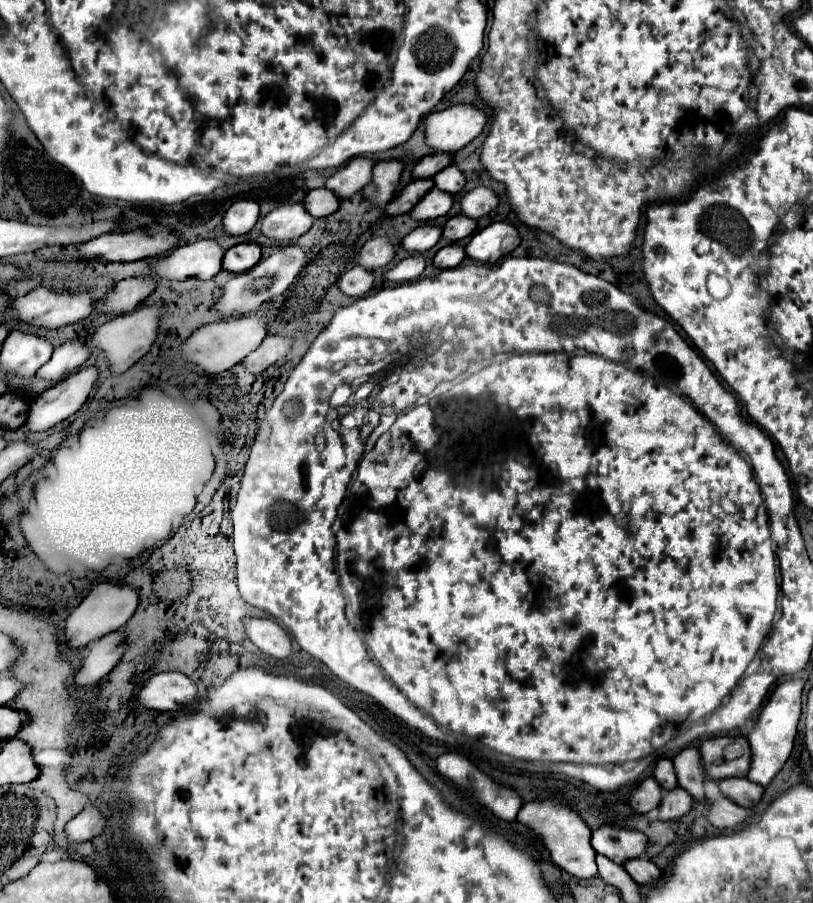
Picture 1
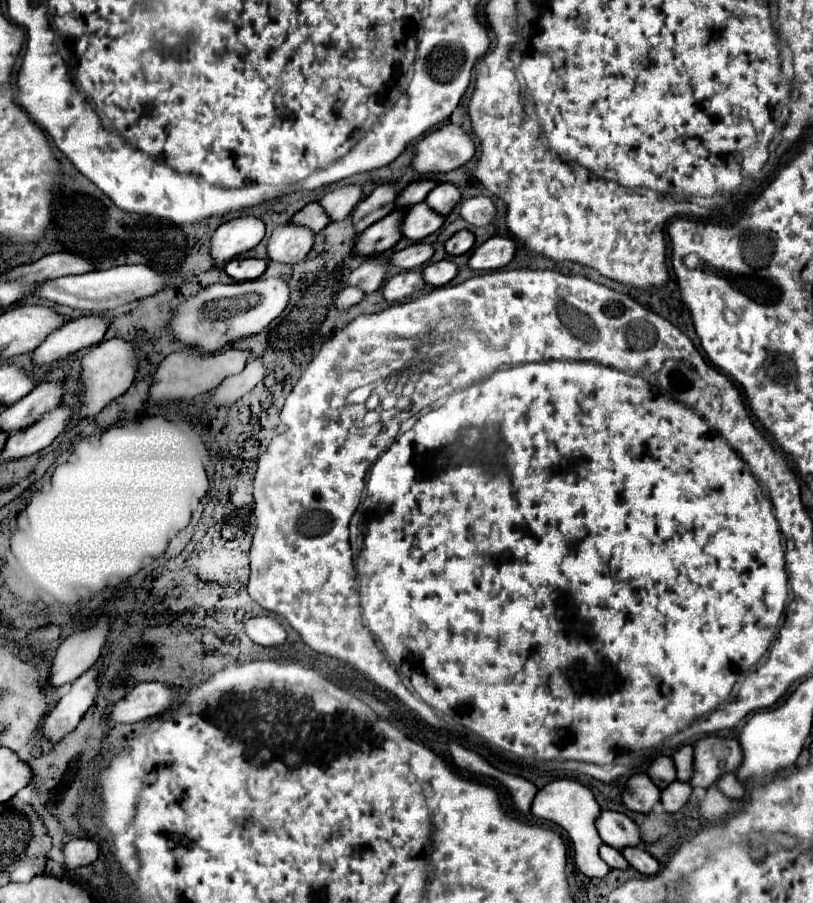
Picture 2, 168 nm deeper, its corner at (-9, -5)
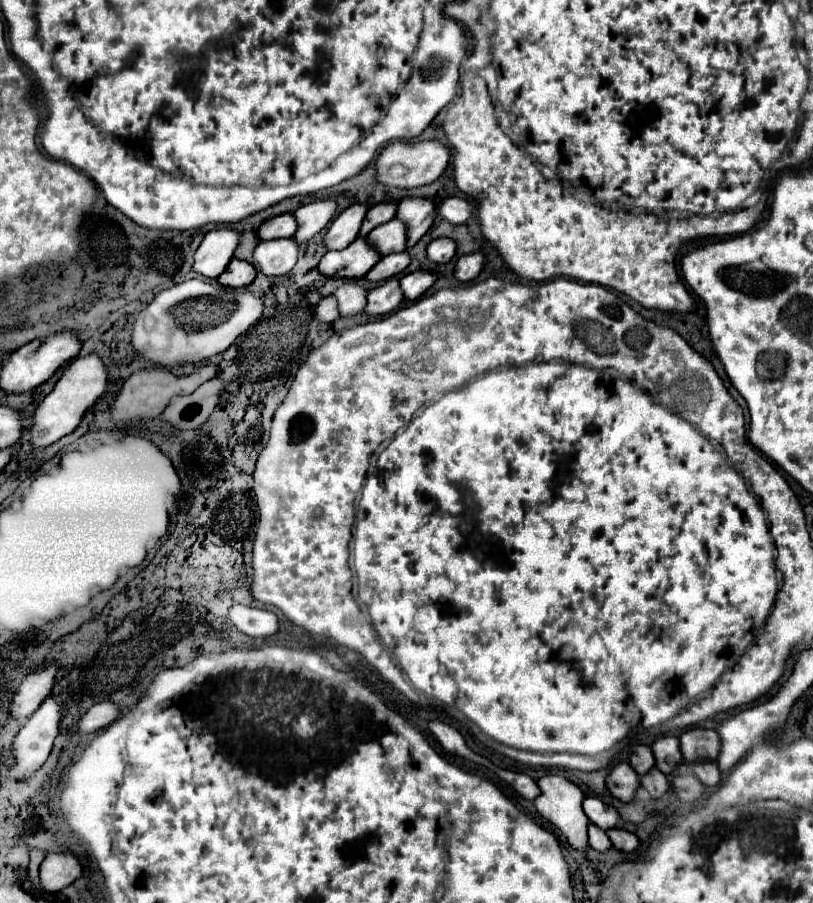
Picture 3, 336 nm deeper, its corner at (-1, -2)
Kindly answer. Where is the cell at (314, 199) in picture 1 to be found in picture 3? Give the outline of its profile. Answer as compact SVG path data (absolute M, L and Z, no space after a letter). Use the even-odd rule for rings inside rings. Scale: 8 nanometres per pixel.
M280 214L274 216L270 220L266 220L260 228L258 228L258 240L276 240L276 238L290 238L296 232L296 218L292 214Z

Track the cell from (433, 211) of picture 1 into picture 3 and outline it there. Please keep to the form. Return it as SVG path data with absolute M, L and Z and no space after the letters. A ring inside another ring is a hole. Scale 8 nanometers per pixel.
M392 218L388 224L374 228L366 238L372 242L372 246L376 246L380 256L406 250L406 226L398 218Z

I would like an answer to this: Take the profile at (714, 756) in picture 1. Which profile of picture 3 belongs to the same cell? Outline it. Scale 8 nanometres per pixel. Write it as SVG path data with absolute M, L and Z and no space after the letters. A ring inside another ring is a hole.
M690 728L680 734L680 750L688 764L696 760L716 760L720 752L720 738L716 730Z

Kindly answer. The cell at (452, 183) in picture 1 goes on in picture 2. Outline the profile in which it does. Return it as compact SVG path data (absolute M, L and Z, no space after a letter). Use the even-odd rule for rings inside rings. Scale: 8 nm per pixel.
M440 183L436 189L432 189L428 193L426 203L434 211L438 211L442 215L448 215L456 207L456 203L460 201L460 197L462 195L460 195L460 189L456 185L452 185L452 183Z

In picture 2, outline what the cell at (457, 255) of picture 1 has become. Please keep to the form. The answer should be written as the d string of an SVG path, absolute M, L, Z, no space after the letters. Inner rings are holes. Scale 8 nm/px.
M438 261L438 263L432 263L428 265L422 275L424 275L424 281L432 287L442 287L446 283L450 283L458 273L458 267L456 263L452 261Z

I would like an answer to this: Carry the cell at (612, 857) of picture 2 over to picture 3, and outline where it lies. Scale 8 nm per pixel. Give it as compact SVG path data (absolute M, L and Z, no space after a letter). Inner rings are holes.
M590 824L590 826L588 826L588 842L590 842L590 846L596 848L598 852L606 852L606 850L612 846L610 838L606 836L606 832L600 830L600 828L596 828L596 824Z

